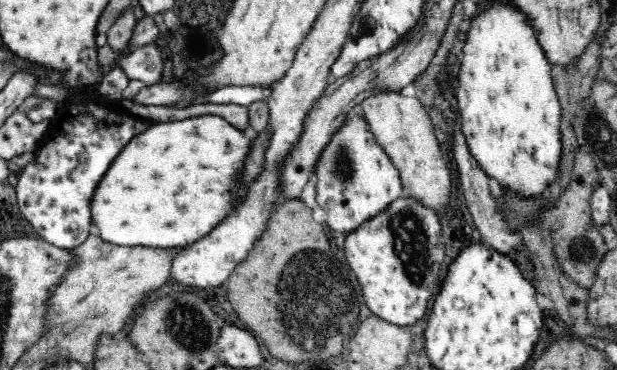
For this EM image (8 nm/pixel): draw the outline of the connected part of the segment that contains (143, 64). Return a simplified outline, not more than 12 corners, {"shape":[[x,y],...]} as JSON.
{"shape":[[154,44],[121,55],[128,78],[150,87],[162,82],[166,59]]}

